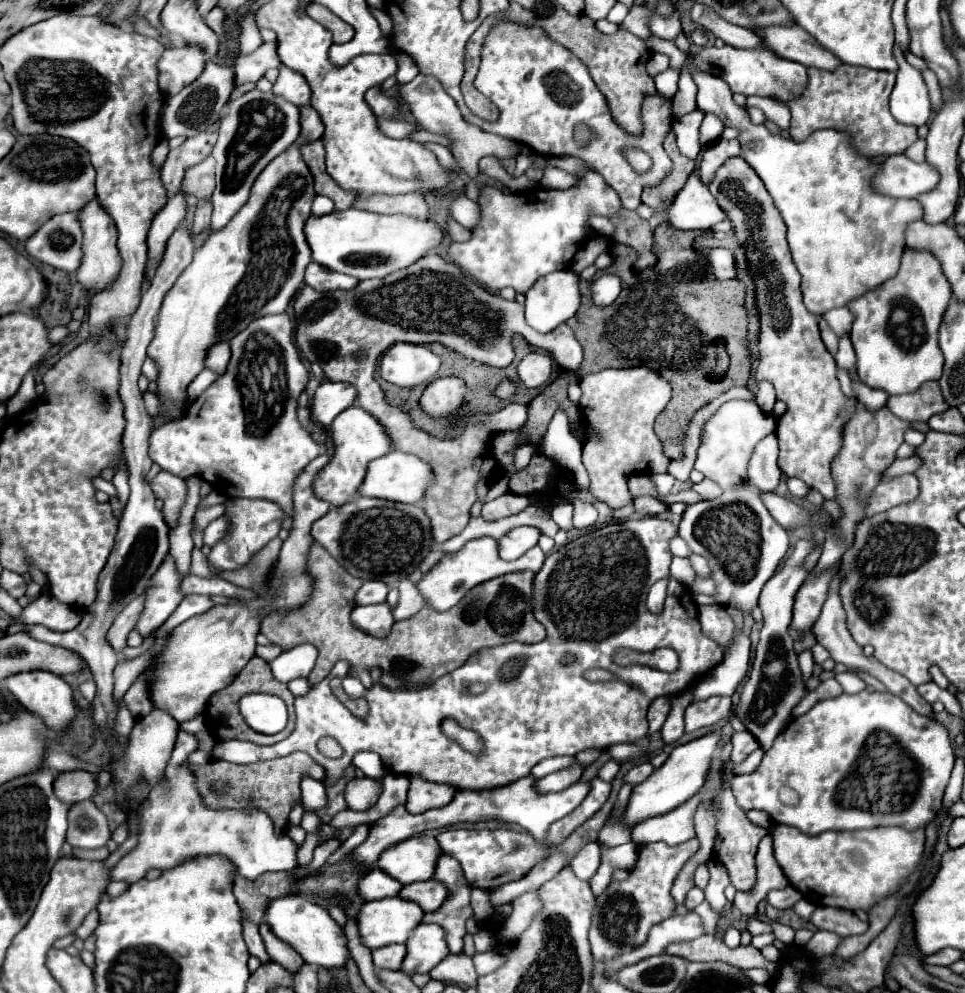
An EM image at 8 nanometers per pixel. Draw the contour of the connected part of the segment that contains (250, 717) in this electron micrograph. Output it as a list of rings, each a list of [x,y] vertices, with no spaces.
[[[247,694],[239,702],[245,722],[261,734],[275,734],[287,726],[285,702],[279,696]]]

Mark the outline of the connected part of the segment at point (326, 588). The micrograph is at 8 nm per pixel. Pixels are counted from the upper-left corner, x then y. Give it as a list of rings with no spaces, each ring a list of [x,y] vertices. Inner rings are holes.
[[[319,544],[311,546],[309,556],[309,572],[315,578],[313,598],[303,608],[291,612],[285,618],[277,614],[267,616],[261,624],[261,634],[265,634],[275,644],[283,644],[283,650],[291,650],[303,642],[313,644],[319,650],[319,656],[315,668],[309,674],[311,684],[321,682],[337,660],[347,660],[351,666],[351,676],[359,676],[363,672],[369,674],[371,668],[381,668],[379,682],[383,682],[385,688],[397,690],[397,684],[401,684],[405,690],[419,690],[463,666],[465,660],[481,648],[491,648],[513,640],[535,644],[545,638],[545,628],[531,612],[533,572],[513,572],[483,582],[451,610],[435,612],[431,608],[423,608],[415,616],[395,622],[389,636],[373,638],[353,628],[349,620],[355,606],[355,594],[363,580],[351,576]]]

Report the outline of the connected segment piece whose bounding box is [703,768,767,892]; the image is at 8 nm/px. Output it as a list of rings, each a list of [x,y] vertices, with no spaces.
[[[717,768],[711,770],[703,792],[707,792],[707,798],[713,796],[721,796],[721,810],[719,810],[719,822],[717,822],[717,838],[715,838],[715,846],[713,852],[717,856],[717,860],[729,870],[731,876],[731,884],[739,890],[739,892],[751,892],[755,886],[755,852],[757,852],[757,844],[759,840],[767,834],[765,828],[759,828],[755,824],[751,824],[745,816],[745,812],[737,806],[735,796],[731,792],[731,788],[723,782],[723,776],[717,772]]]

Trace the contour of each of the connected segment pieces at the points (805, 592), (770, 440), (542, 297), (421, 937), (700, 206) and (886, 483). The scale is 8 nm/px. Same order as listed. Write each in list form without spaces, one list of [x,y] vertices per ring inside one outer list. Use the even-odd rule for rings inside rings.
[[[823,572],[821,576],[809,576],[805,586],[801,586],[795,595],[793,617],[791,626],[798,631],[807,634],[813,630],[815,620],[819,618],[821,606],[827,598],[831,572]]]
[[[767,436],[757,444],[749,462],[749,480],[761,492],[771,492],[779,486],[781,468],[777,466],[777,436]]]
[[[559,270],[551,272],[543,278],[539,278],[529,290],[527,290],[527,302],[525,302],[525,318],[527,324],[539,332],[551,332],[559,324],[567,322],[571,316],[575,316],[579,304],[581,304],[581,294],[579,294],[579,274],[571,270]]]
[[[421,924],[407,940],[407,956],[401,970],[409,976],[425,974],[449,954],[445,932],[439,924]]]
[[[693,174],[687,180],[685,188],[677,194],[675,202],[671,204],[671,208],[669,208],[669,222],[675,228],[679,228],[679,230],[709,230],[709,228],[713,228],[721,220],[727,220],[727,214],[719,208],[717,200],[711,196],[709,188],[705,184],[701,184],[701,180]]]
[[[903,474],[891,480],[881,480],[881,484],[871,494],[867,504],[867,516],[887,512],[893,506],[907,504],[919,496],[919,480],[915,474]]]

